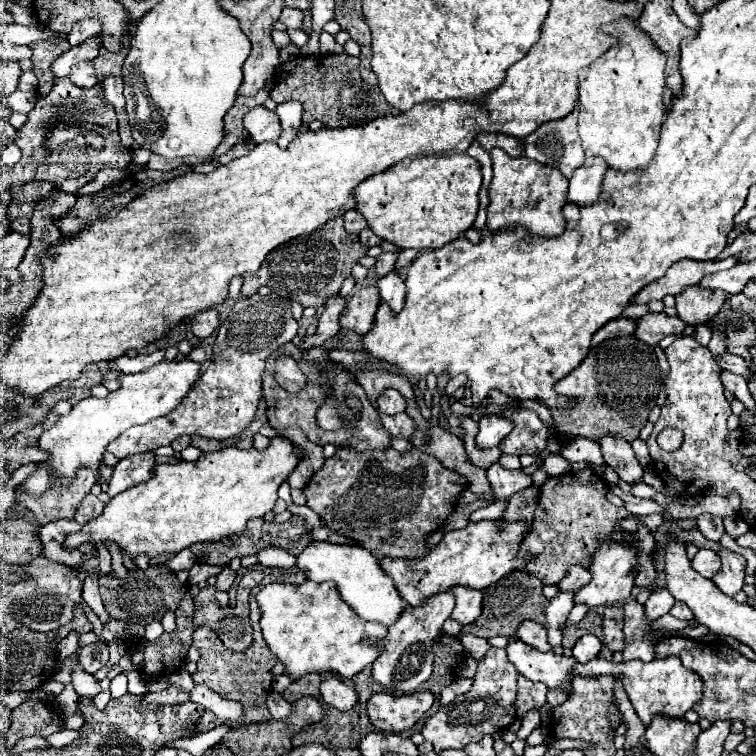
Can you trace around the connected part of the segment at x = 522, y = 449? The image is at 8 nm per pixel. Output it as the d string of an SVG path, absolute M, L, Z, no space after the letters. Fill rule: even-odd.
M518 408L506 410L502 412L502 416L514 422L514 430L500 444L500 450L504 454L538 454L546 448L550 432L536 412Z

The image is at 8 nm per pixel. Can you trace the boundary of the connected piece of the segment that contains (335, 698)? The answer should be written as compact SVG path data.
M322 680L320 684L320 696L324 698L326 704L338 708L338 710L348 710L356 706L356 692L354 688L342 684L340 680Z

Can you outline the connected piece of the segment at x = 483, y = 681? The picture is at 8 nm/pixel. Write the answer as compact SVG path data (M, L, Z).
M490 648L478 662L470 692L456 696L446 710L440 708L432 718L428 718L422 728L422 736L434 744L436 752L440 752L444 748L460 750L470 742L480 742L486 734L492 736L496 730L506 730L516 718L516 680L518 672L514 664L508 662L504 648Z

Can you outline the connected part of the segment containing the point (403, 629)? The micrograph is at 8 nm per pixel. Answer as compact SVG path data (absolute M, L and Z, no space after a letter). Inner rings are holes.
M446 590L426 598L426 602L420 606L404 608L400 618L388 628L388 636L384 638L386 646L382 646L384 652L374 662L372 680L384 686L388 692L396 694L410 694L416 688L420 688L432 676L432 664L434 664L432 640L440 634L440 628L444 620L452 614L454 604L456 600L452 590Z

